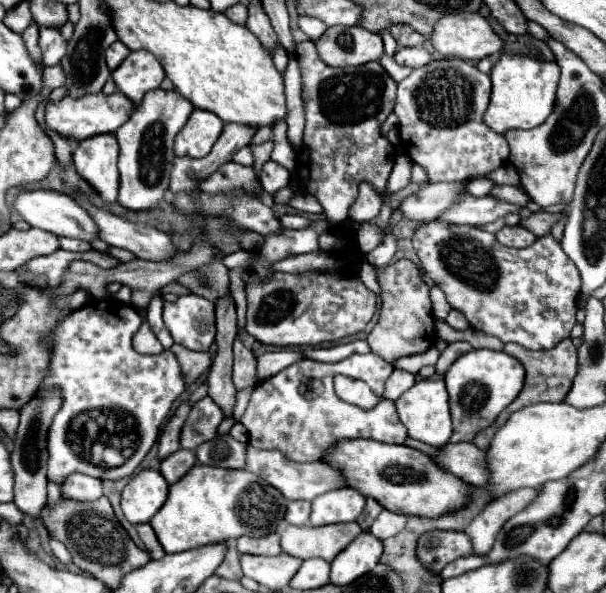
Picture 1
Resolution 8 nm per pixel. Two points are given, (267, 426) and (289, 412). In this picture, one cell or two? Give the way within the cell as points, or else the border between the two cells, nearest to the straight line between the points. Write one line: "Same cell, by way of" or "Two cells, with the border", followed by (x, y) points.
Same cell, by way of (276, 417)

